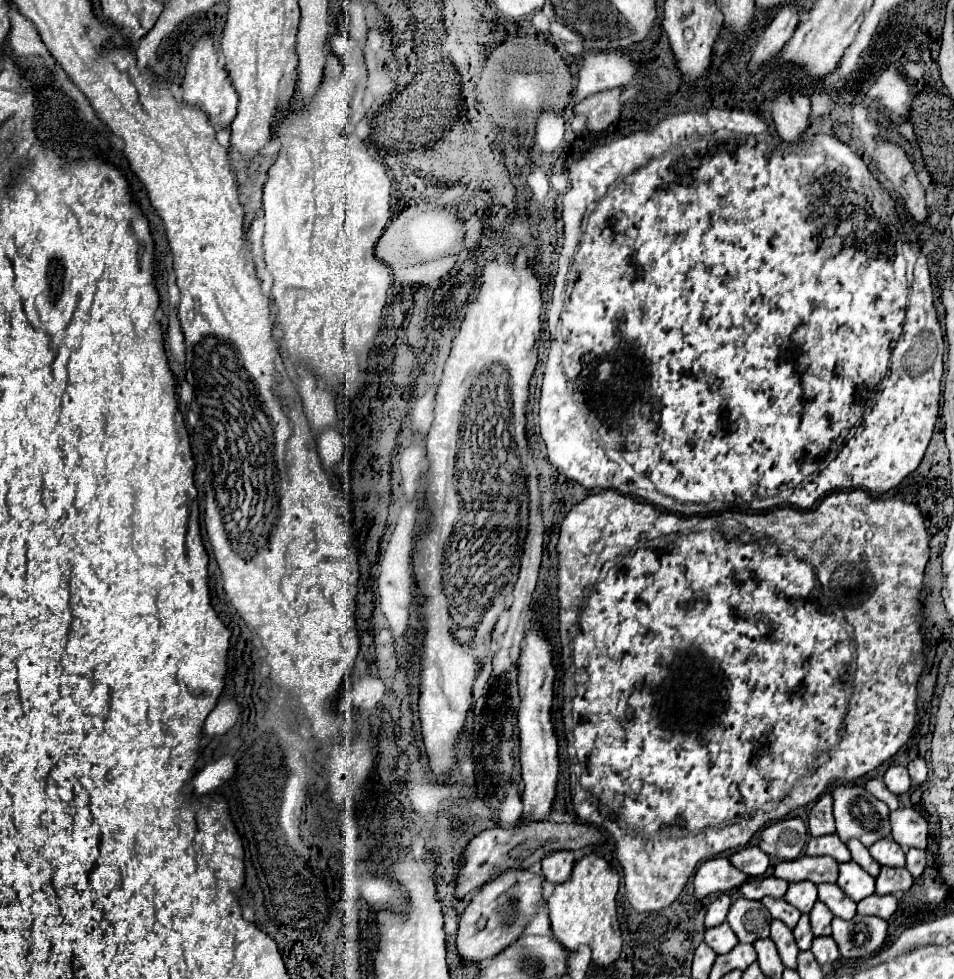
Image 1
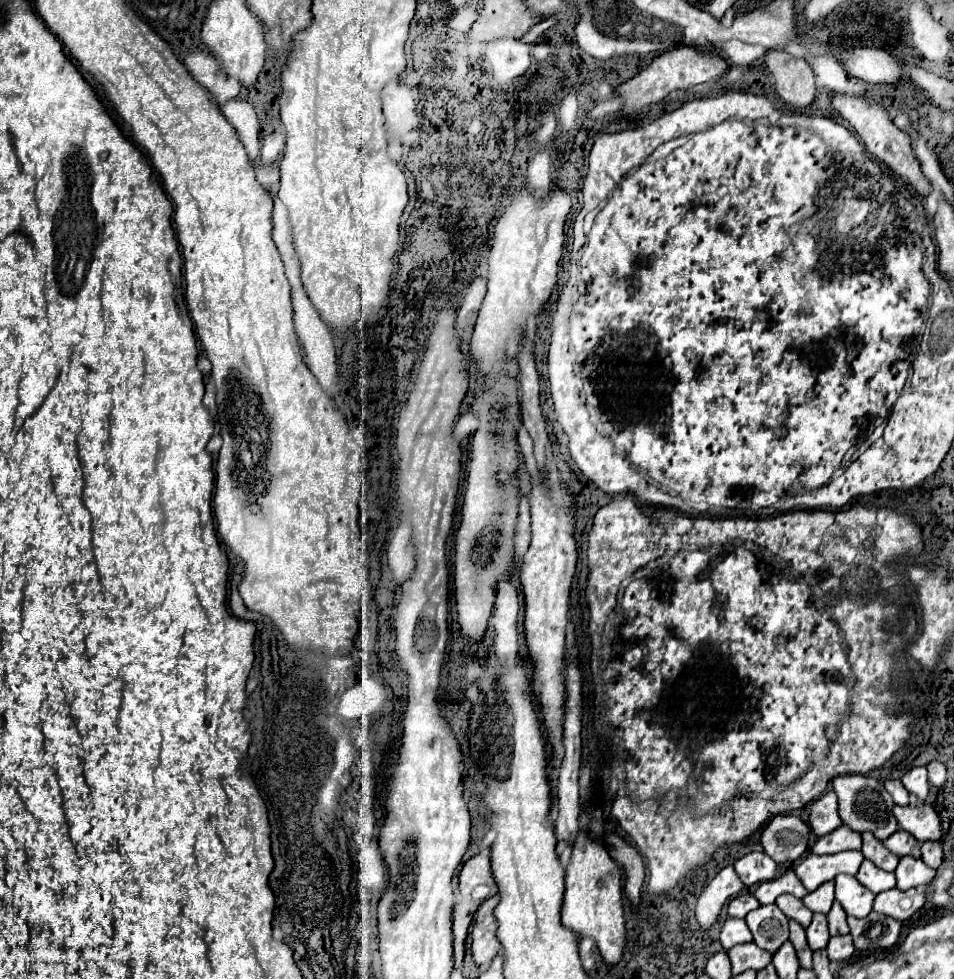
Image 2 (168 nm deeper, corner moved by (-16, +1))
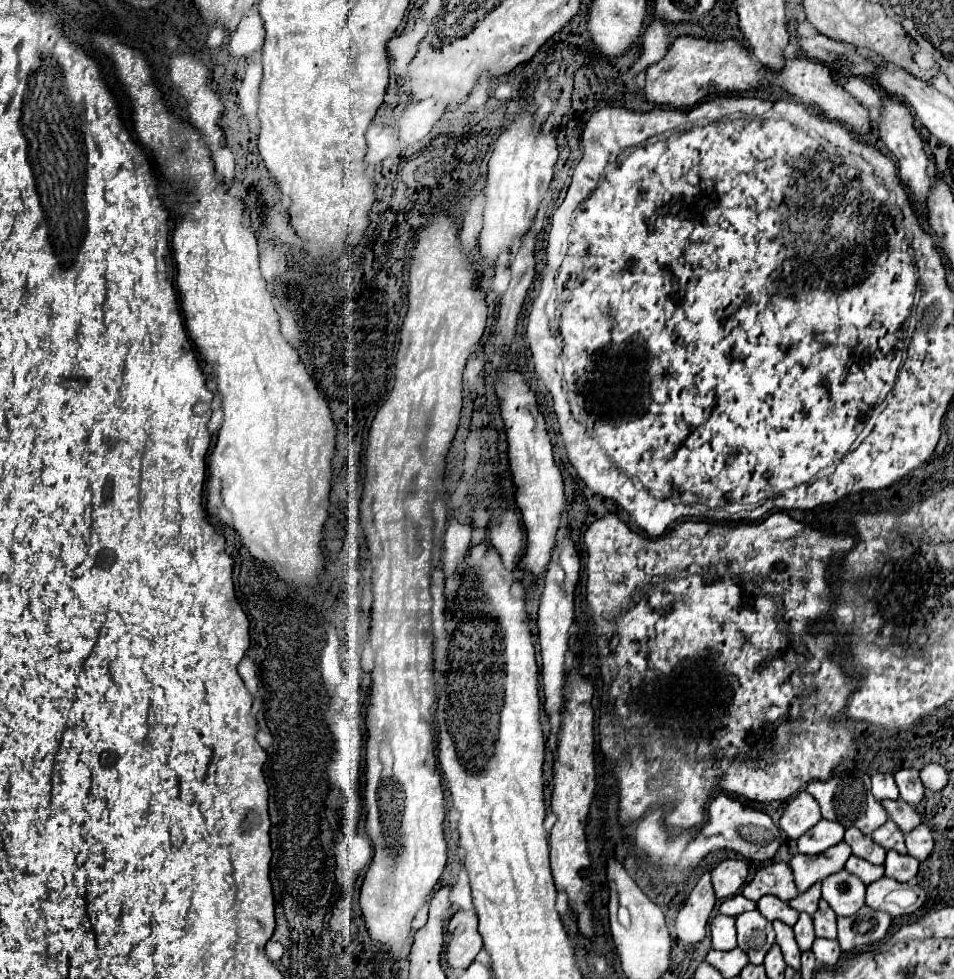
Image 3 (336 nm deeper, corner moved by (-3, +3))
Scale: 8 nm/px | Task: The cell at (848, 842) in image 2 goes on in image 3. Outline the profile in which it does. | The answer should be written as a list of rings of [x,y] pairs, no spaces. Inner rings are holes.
[[[821,819],[819,825],[811,827],[803,837],[797,839],[799,853],[803,853],[803,855],[823,853],[831,845],[841,843],[843,841],[843,833],[845,833],[843,825],[833,823],[833,821],[827,821],[827,819]]]

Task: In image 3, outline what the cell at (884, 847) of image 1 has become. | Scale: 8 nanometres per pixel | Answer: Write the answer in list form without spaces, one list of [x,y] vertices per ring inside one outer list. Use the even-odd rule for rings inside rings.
[[[887,819],[879,829],[875,829],[875,833],[871,837],[883,849],[895,849],[897,853],[907,853],[905,843],[903,843],[903,833],[897,829],[897,825],[891,819]]]

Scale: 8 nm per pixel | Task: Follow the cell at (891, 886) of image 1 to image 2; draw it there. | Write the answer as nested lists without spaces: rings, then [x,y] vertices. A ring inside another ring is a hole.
[[[902,857],[896,867],[896,887],[898,889],[910,889],[910,887],[922,887],[928,885],[934,879],[934,869],[928,867],[922,859],[914,857]]]

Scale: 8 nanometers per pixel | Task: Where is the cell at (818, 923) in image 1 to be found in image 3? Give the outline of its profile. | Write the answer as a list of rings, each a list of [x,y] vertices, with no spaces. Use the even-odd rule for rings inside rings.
[[[823,899],[819,901],[819,909],[813,915],[813,923],[815,923],[815,935],[817,937],[827,937],[827,939],[837,937],[837,915],[827,905],[827,901],[823,901]]]

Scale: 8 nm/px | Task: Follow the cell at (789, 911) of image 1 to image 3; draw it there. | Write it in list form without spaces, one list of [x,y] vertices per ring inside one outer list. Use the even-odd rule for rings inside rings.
[[[773,895],[761,897],[761,899],[757,901],[757,909],[759,909],[759,913],[761,913],[763,917],[767,917],[767,921],[779,919],[779,921],[783,921],[783,923],[789,925],[789,927],[793,927],[795,921],[799,919],[799,913],[797,913],[795,909],[791,909],[789,903],[781,901],[781,899],[773,897]]]

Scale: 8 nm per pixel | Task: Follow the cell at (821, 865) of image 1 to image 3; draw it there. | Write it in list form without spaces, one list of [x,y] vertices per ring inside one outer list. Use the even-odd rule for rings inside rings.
[[[841,841],[835,847],[829,847],[819,855],[795,855],[789,861],[789,865],[793,869],[797,889],[807,891],[813,883],[841,871],[849,857],[851,857],[851,847],[845,841]]]

